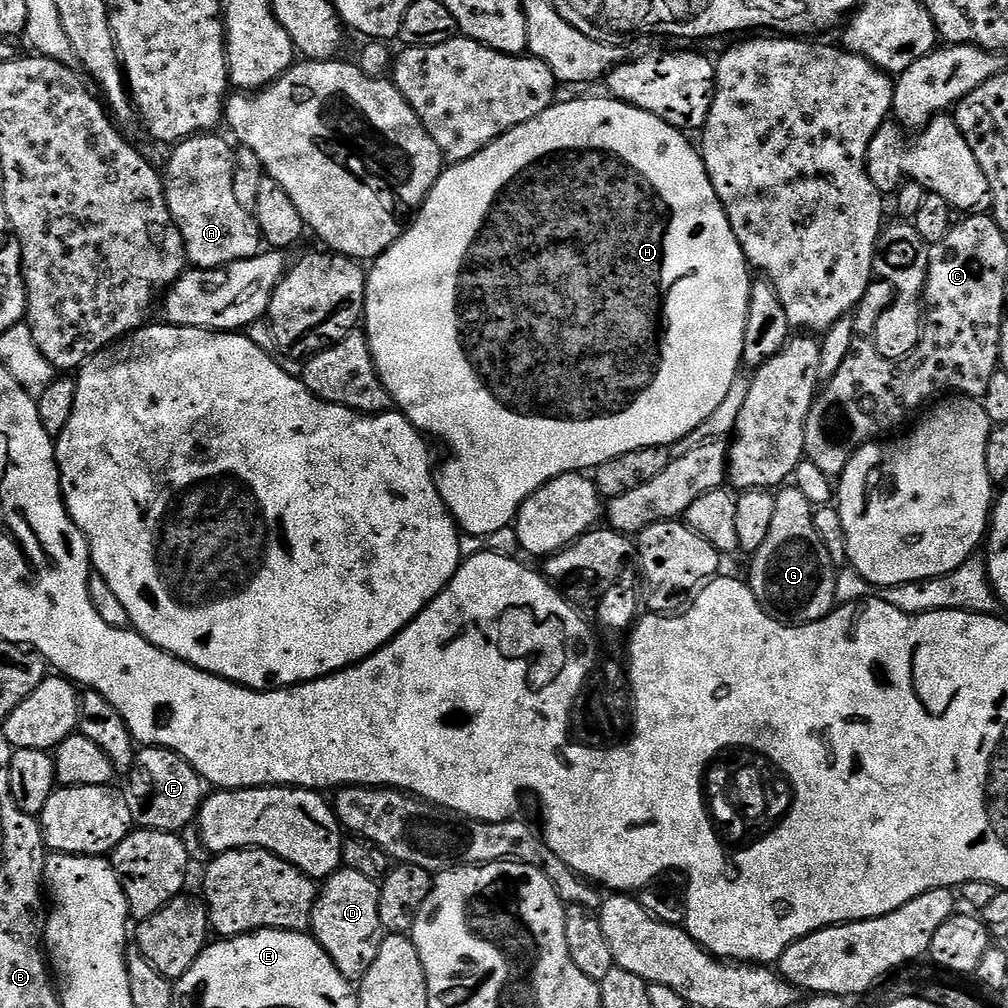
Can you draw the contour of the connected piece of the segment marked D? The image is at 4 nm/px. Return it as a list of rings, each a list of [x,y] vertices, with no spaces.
[[[345,867],[319,885],[310,932],[347,980],[359,982],[366,970],[370,970],[374,958],[378,958],[378,946],[382,946],[386,935],[378,914],[379,897],[377,881]]]

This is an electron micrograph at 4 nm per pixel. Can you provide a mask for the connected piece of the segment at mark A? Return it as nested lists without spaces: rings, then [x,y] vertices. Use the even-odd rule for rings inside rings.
[[[197,134],[191,136],[188,140],[181,140],[179,144],[171,149],[172,157],[168,160],[168,172],[164,176],[164,193],[166,194],[166,202],[170,206],[170,214],[174,218],[174,222],[178,226],[178,230],[184,239],[186,246],[186,254],[188,255],[188,263],[192,268],[225,268],[227,264],[234,262],[242,262],[260,255],[262,251],[262,237],[260,228],[256,225],[255,215],[246,210],[242,210],[242,206],[238,206],[237,200],[234,198],[234,166],[236,165],[236,153],[233,145],[228,145],[222,137],[216,136],[220,134]]]

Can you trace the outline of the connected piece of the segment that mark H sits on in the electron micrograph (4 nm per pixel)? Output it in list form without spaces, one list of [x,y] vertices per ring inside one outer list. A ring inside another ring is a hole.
[[[609,98],[607,100],[579,100],[565,104],[553,103],[552,107],[546,109],[542,114],[538,114],[538,118],[530,118],[530,122],[522,122],[518,126],[514,126],[490,146],[486,146],[478,154],[474,154],[474,158],[461,164],[445,167],[437,178],[436,184],[430,190],[430,194],[425,198],[420,211],[415,213],[414,219],[398,238],[398,242],[394,242],[394,246],[390,246],[390,250],[377,256],[371,265],[372,272],[370,268],[364,286],[363,331],[367,335],[376,369],[391,403],[408,417],[413,426],[429,437],[437,436],[452,451],[452,457],[445,462],[444,469],[441,472],[439,469],[438,483],[442,498],[461,533],[470,536],[489,536],[498,530],[509,527],[519,514],[522,502],[526,502],[526,498],[530,498],[530,494],[534,494],[534,490],[538,490],[546,482],[550,482],[562,474],[595,470],[602,462],[610,462],[610,458],[618,458],[627,452],[643,448],[662,448],[678,442],[684,436],[690,435],[696,427],[706,422],[714,410],[722,405],[723,398],[729,393],[731,384],[741,371],[744,359],[742,342],[746,334],[746,314],[750,306],[750,290],[754,276],[750,271],[748,259],[744,256],[738,238],[734,238],[730,218],[726,218],[726,210],[722,206],[718,194],[714,194],[714,186],[706,174],[704,157],[700,155],[697,145],[693,141],[691,144],[688,140],[691,139],[685,133],[670,126],[662,118],[641,108],[624,104],[621,100]]]

